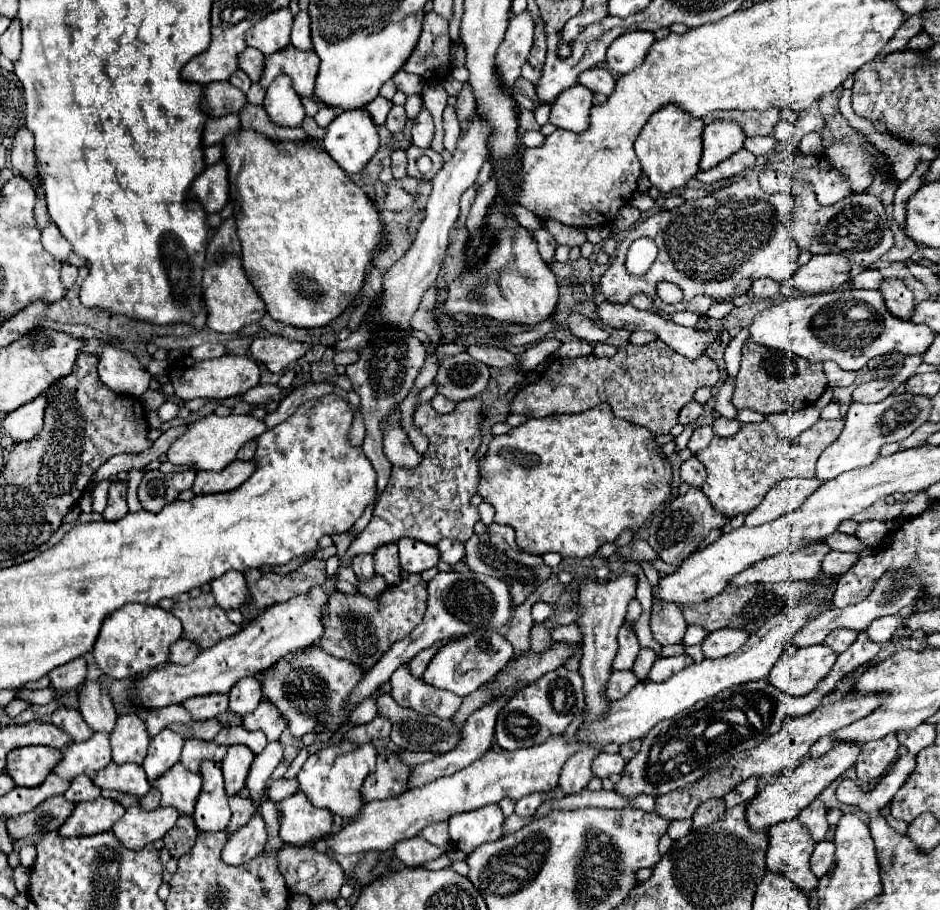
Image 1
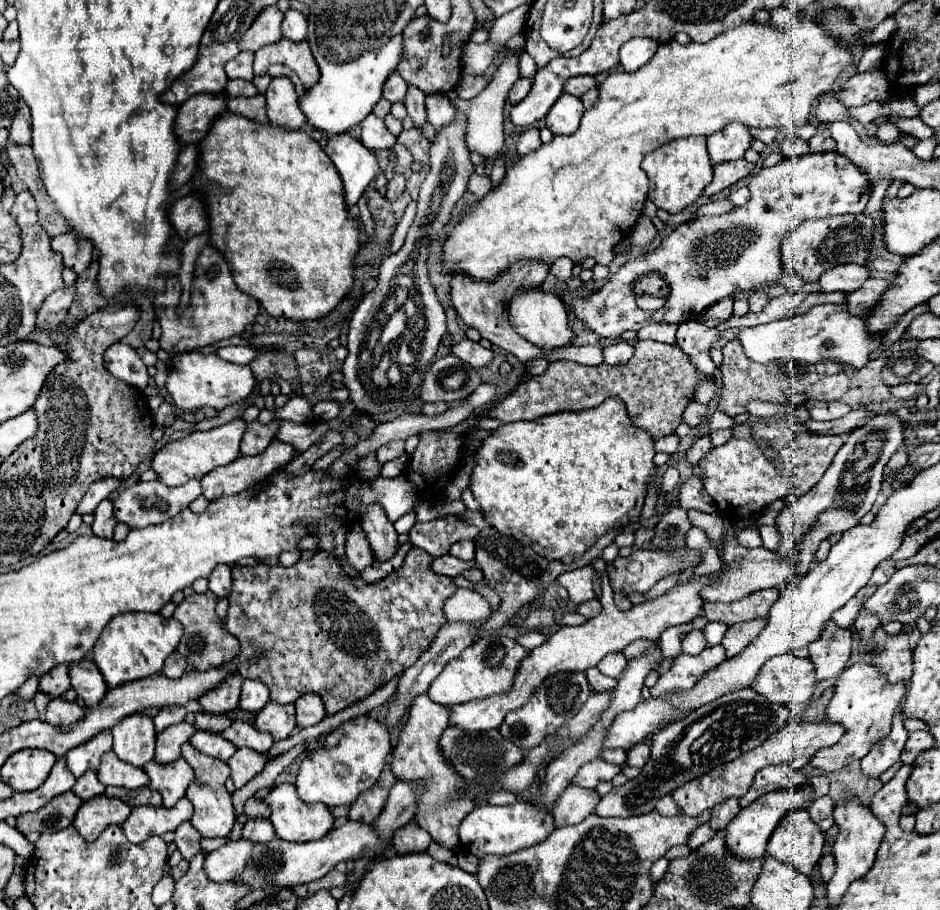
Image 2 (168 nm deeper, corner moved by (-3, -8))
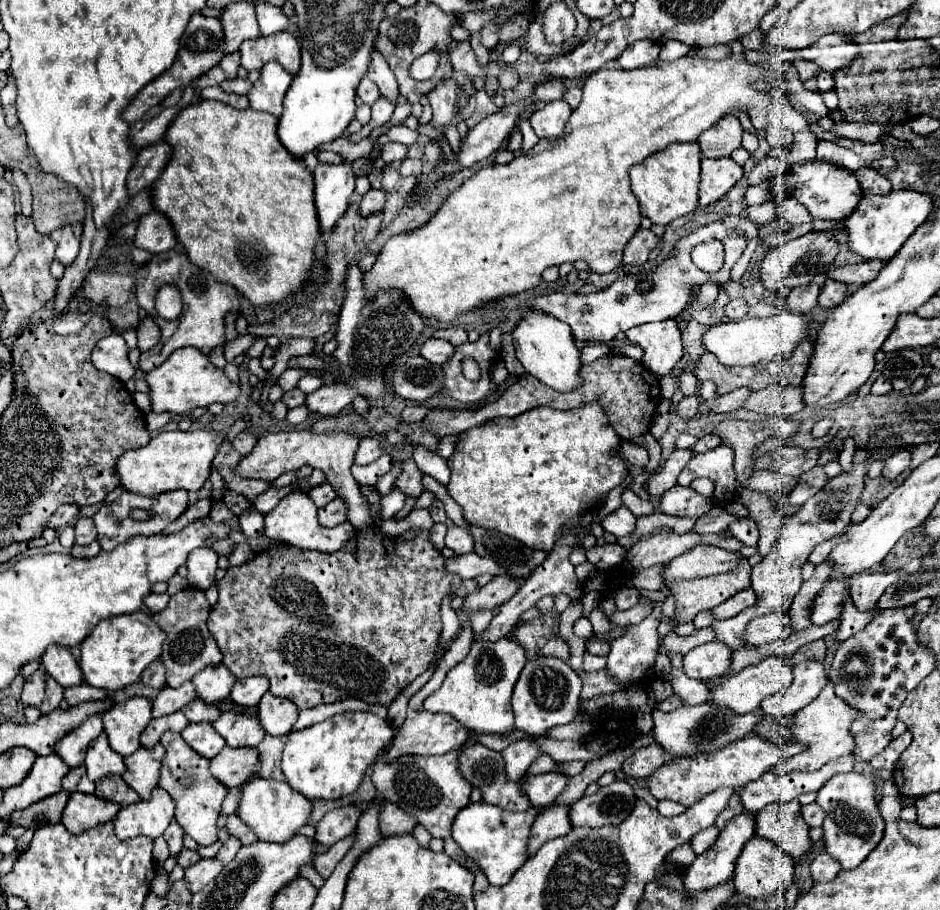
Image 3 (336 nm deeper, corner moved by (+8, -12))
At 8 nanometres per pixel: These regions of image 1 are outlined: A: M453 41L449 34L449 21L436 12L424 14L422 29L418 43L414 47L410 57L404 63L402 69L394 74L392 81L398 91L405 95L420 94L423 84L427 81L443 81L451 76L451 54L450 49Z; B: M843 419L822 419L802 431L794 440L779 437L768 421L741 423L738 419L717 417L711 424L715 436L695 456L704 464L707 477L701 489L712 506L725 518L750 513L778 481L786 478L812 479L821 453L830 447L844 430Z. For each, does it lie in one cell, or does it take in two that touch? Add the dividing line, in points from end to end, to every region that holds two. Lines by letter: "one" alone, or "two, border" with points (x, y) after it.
A: two, border (401, 69), (417, 75), (423, 82)
B: two, border (741, 423), (734, 434), (715, 436)

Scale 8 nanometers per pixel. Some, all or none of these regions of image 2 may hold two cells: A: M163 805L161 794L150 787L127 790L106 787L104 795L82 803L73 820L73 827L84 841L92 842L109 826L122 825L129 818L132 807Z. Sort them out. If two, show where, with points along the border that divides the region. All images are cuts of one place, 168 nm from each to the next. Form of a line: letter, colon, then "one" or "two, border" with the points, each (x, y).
A: two, border (104, 795), (115, 796), (131, 808)

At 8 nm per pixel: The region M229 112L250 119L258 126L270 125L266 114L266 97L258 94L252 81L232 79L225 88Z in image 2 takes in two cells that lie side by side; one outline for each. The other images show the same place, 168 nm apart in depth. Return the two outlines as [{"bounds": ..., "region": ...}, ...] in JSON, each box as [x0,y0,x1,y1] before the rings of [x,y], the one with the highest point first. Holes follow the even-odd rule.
[{"bounds":[225,79,258,97],"region":[[[232,79],[227,82],[225,95],[231,97],[255,97],[258,94],[257,88],[252,81],[244,79]]]},{"bounds":[227,94,270,126],"region":[[[257,94],[255,97],[231,97],[227,95],[227,102],[229,112],[250,119],[258,126],[270,125],[266,114],[266,97],[264,94]]]}]

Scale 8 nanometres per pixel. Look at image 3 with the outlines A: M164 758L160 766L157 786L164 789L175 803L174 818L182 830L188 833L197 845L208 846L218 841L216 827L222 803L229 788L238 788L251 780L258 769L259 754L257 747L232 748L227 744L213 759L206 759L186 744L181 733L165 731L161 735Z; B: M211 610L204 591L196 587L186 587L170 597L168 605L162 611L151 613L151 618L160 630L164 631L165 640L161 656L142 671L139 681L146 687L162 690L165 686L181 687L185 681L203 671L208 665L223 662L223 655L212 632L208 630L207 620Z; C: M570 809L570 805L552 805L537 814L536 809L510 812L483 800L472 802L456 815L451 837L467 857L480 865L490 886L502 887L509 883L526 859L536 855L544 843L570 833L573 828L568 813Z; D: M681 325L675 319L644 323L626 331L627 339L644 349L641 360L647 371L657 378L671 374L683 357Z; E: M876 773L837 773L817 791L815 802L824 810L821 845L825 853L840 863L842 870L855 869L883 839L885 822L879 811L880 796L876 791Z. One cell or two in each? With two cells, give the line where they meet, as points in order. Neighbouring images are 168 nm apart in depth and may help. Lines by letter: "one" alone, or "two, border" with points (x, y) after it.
A: two, border (209, 759), (209, 770), (228, 788)
B: two, border (159, 657), (165, 671), (165, 683), (167, 685)
C: two, border (537, 814), (531, 824), (526, 842), (526, 853), (529, 856)
D: one
E: one

